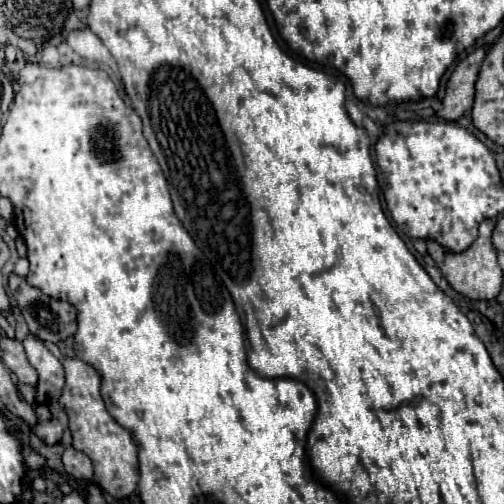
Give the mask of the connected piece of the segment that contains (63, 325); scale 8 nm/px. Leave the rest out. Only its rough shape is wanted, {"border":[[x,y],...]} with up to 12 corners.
{"border":[[10,274],[8,288],[34,336],[74,336],[72,304]]}

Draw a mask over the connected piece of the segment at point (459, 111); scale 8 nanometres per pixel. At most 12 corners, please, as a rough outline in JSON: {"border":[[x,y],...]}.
{"border":[[486,48],[454,68],[444,94],[442,120],[458,120],[474,98]]}

